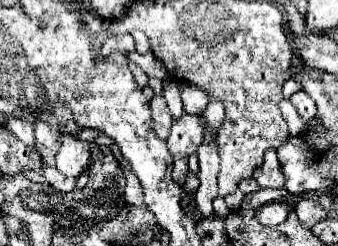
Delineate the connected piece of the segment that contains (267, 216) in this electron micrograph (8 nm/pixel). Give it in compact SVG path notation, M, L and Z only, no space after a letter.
M277 202L265 204L265 206L261 206L261 208L257 210L257 218L259 218L261 224L277 226L277 224L281 224L281 222L287 218L287 214L289 214L291 208L293 208L293 206L289 206L289 204L277 204Z

